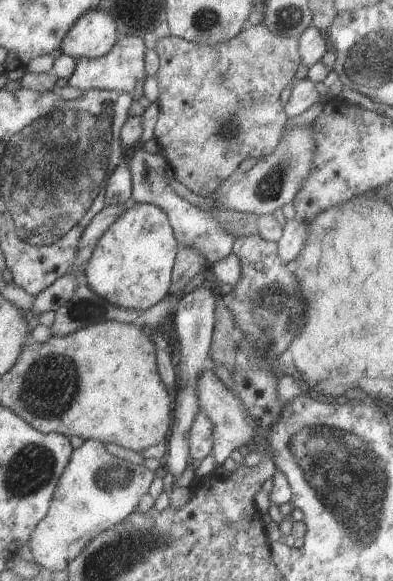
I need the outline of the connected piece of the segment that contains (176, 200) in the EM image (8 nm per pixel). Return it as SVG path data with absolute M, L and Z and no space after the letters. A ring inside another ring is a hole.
M140 145L135 149L135 154L129 166L133 173L134 199L142 204L156 204L166 211L175 229L176 237L182 246L188 246L199 251L203 256L207 257L211 265L228 257L228 254L233 252L237 237L223 229L216 209L198 209L198 207L174 192L174 189L168 183L171 174L170 163L161 153L147 152L143 145ZM150 171L156 173L152 177L152 181L148 181Z

